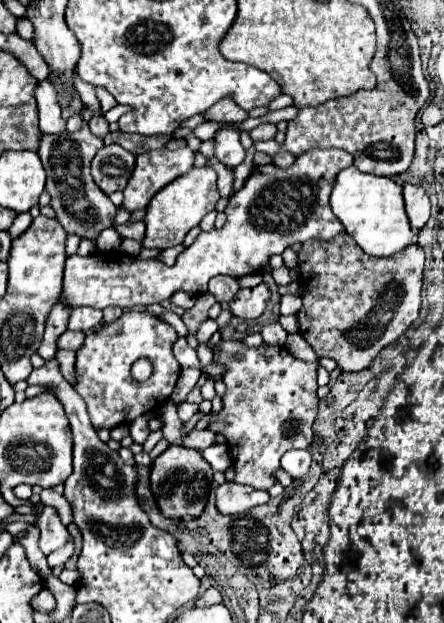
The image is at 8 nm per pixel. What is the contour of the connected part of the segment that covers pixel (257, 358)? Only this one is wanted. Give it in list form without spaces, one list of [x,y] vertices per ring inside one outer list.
[[[221,341],[217,343],[221,349],[215,357],[217,363],[227,367],[223,375],[223,383],[227,385],[227,393],[223,395],[223,411],[211,417],[209,429],[213,433],[221,433],[227,439],[229,453],[233,457],[235,469],[235,483],[249,485],[253,489],[269,491],[275,483],[275,473],[281,469],[281,457],[291,449],[309,449],[313,443],[313,423],[317,417],[317,363],[297,361],[285,347],[275,345],[261,345],[261,347],[247,347],[241,341]]]

